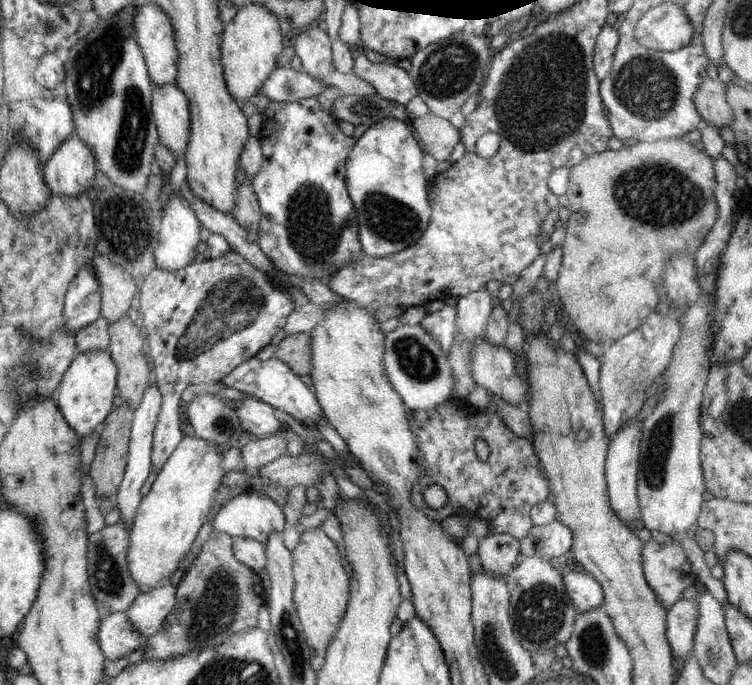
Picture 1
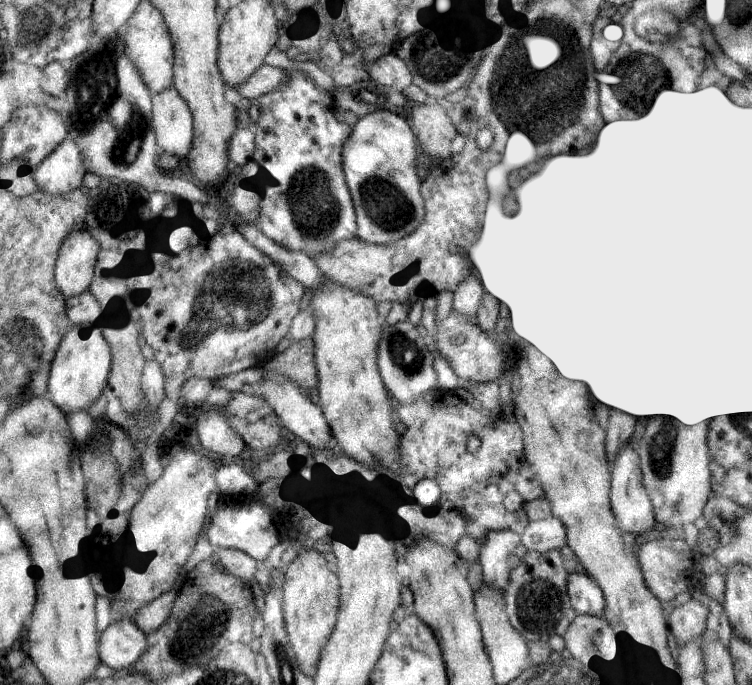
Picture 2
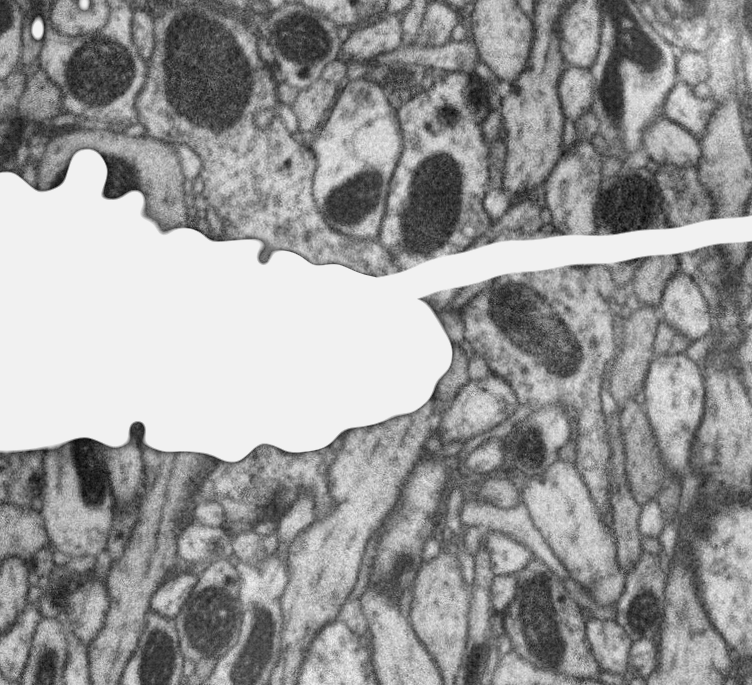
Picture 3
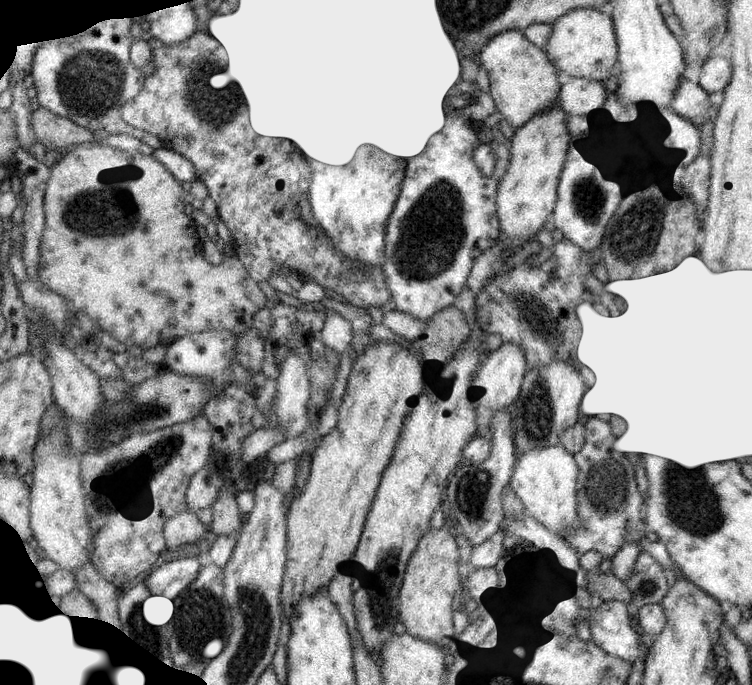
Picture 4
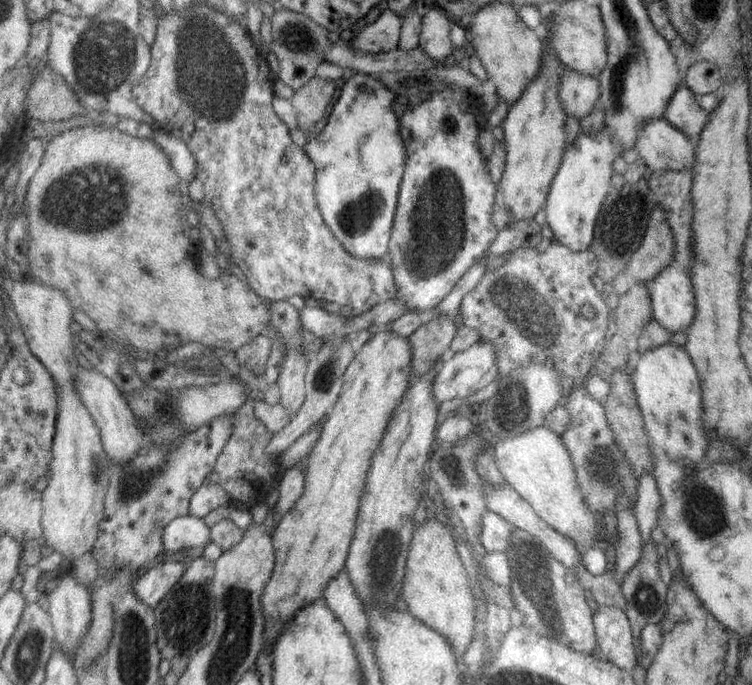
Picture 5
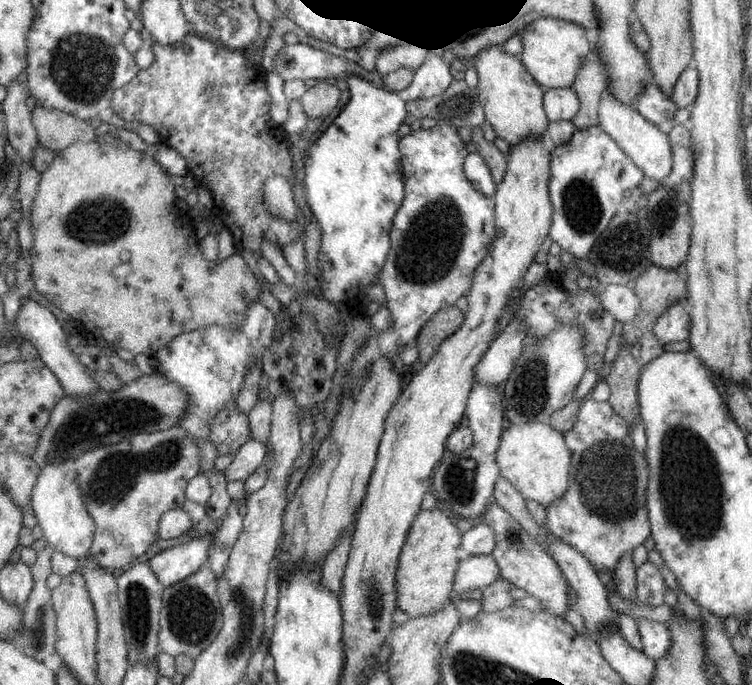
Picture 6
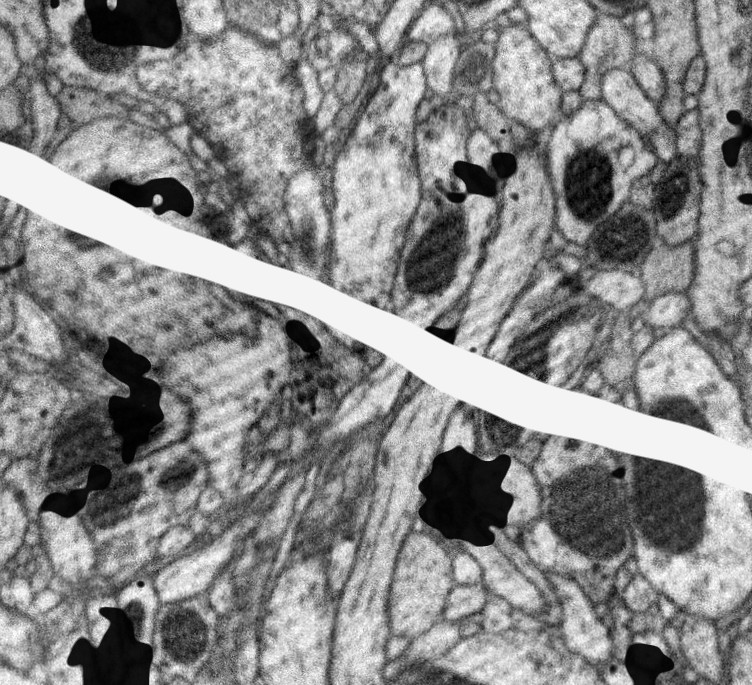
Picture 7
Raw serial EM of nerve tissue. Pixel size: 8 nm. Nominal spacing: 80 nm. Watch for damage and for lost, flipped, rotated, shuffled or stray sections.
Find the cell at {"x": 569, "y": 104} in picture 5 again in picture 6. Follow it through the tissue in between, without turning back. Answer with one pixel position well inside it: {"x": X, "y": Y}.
{"x": 563, "y": 105}

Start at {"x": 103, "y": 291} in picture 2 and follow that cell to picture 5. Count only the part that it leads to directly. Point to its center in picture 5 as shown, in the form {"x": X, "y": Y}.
{"x": 657, "y": 251}

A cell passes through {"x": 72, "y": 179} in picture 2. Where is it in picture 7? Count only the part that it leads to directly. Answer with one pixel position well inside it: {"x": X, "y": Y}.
{"x": 620, "y": 88}

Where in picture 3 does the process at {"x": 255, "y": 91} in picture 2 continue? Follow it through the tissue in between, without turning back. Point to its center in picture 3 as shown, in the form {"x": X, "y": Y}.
{"x": 458, "y": 56}

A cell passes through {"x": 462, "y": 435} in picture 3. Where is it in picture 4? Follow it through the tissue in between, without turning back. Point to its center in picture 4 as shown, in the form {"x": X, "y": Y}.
{"x": 498, "y": 385}

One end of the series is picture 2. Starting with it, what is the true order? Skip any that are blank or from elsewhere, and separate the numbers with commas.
2, 1, 3, 5, 4, 6, 7

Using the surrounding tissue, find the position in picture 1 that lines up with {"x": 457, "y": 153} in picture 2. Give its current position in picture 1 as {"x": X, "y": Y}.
{"x": 460, "y": 163}

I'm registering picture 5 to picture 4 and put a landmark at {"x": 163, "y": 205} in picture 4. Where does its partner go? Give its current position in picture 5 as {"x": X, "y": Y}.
{"x": 153, "y": 201}

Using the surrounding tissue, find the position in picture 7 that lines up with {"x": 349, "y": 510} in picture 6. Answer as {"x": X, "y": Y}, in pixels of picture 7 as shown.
{"x": 349, "y": 531}

